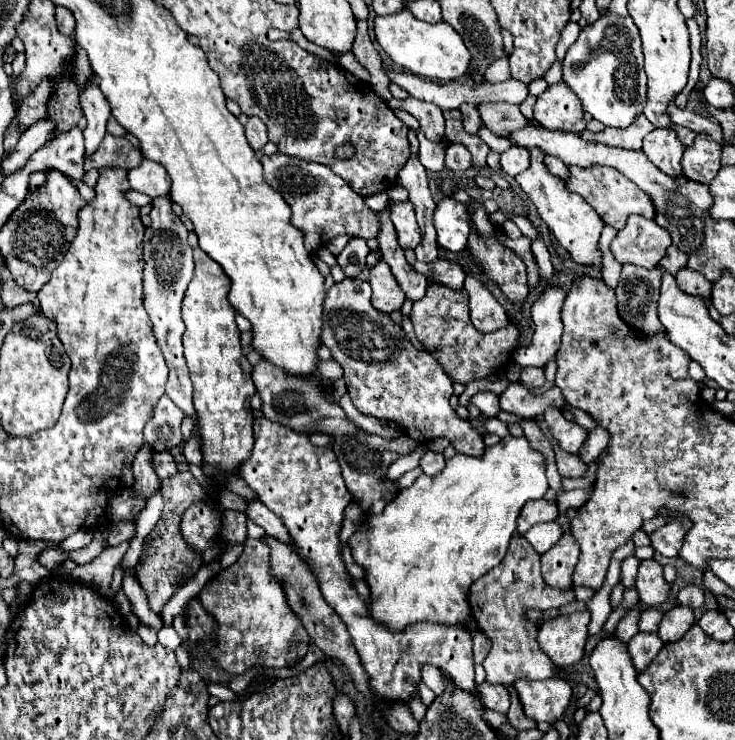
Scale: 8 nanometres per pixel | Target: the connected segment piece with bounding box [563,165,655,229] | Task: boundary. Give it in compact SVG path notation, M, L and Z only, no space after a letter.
M569 165L569 177L563 179L569 191L579 193L603 219L603 223L619 229L619 223L625 223L629 215L641 215L645 219L655 219L655 207L647 193L643 193L633 181L627 181L623 173L619 173L613 167L603 165L591 165L589 169L579 169L575 165Z

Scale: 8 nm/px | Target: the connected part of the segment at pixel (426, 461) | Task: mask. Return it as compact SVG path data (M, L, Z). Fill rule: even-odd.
M425 451L423 457L419 459L419 467L421 467L423 473L427 473L427 475L441 473L443 467L445 467L445 458L442 453L431 453L431 451Z

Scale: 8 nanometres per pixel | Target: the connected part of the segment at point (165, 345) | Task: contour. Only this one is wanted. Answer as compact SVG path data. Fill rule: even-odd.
M157 197L153 199L151 209L151 227L145 229L145 243L143 243L143 255L145 255L145 309L153 323L153 335L163 351L165 363L169 367L169 379L167 379L167 397L187 415L195 417L195 409L191 405L193 385L187 373L185 357L183 357L183 319L181 319L181 301L183 293L193 277L193 249L187 243L187 229L179 221L179 217L171 211L171 199L169 197Z

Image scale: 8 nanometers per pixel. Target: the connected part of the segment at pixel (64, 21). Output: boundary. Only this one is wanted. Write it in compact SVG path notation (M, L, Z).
M57 7L55 17L57 17L59 31L63 31L65 35L73 35L73 31L75 31L75 17L73 17L73 13L69 9L65 9L65 7Z

